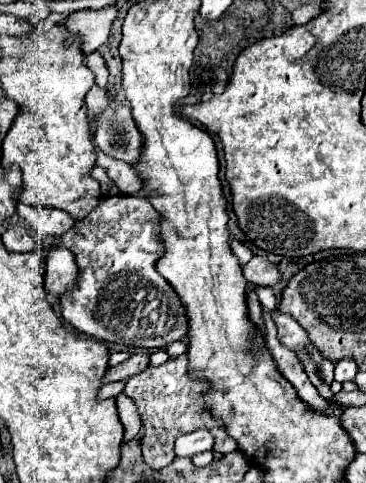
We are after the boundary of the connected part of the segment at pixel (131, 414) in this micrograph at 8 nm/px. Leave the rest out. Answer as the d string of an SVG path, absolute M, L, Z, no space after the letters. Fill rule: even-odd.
M124 392L116 398L116 404L118 404L118 414L120 414L120 420L124 424L124 440L132 440L140 434L142 430L142 418L136 410L136 404L132 402L132 398L128 398Z

